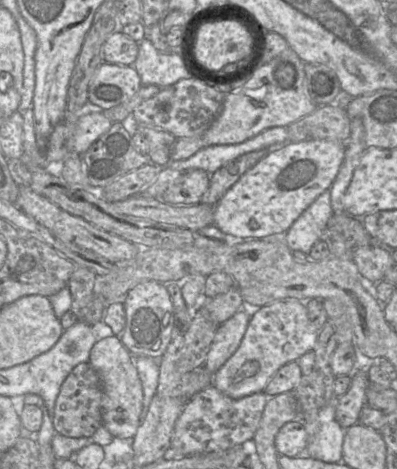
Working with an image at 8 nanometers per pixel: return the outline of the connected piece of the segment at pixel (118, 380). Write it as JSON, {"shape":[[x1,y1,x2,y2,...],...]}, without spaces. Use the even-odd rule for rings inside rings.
{"shape":[[118,336,97,341,90,351,89,364,98,374,102,387,102,425,114,438,133,439,143,410,143,388,131,353]]}

